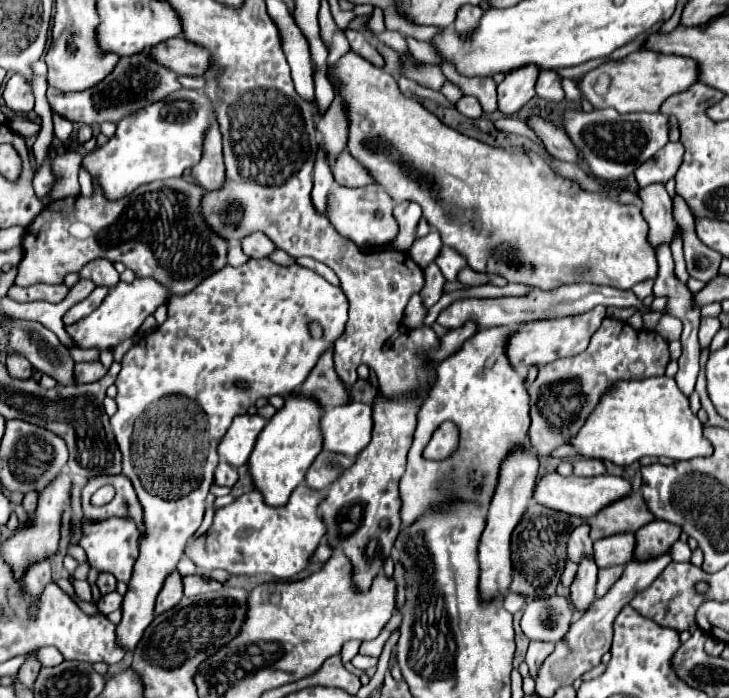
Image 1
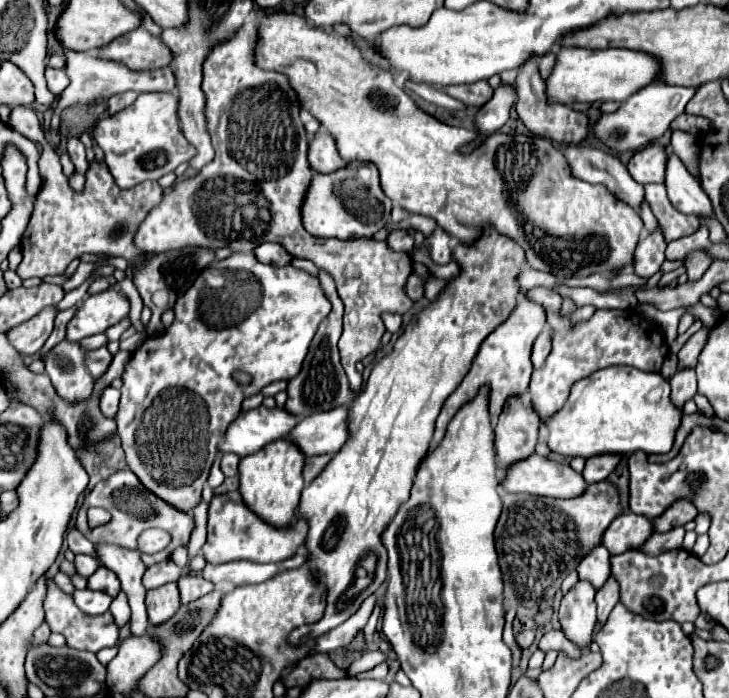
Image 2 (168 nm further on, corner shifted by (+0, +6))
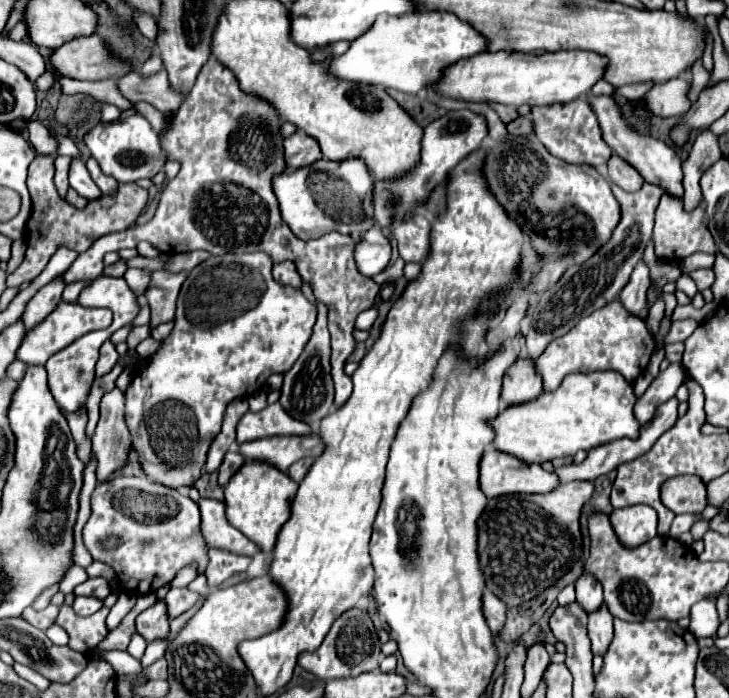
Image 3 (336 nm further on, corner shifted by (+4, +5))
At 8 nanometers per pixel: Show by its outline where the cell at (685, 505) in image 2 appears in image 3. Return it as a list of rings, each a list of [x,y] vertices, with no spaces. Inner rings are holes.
[[[677,476],[663,484],[661,502],[673,514],[699,514],[705,508],[705,484],[695,476]]]

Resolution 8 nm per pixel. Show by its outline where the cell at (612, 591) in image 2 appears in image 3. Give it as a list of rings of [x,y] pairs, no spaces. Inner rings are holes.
[[[605,602],[589,614],[587,630],[589,630],[593,652],[595,654],[605,654],[607,646],[611,644],[611,636],[613,636],[613,616],[609,614]]]

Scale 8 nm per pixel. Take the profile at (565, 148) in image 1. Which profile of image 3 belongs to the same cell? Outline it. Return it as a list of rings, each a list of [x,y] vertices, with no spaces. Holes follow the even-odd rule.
[[[611,184],[611,190],[623,206],[623,220],[615,228],[611,242],[607,242],[603,250],[599,250],[599,254],[589,258],[589,262],[583,262],[583,266],[569,266],[561,280],[541,296],[539,306],[535,308],[533,318],[529,322],[529,332],[525,336],[529,360],[539,358],[539,354],[547,348],[551,340],[567,334],[581,318],[615,300],[623,286],[629,282],[635,264],[643,258],[643,250],[653,234],[655,206],[659,204],[663,190],[651,184],[643,184],[643,188],[633,194],[621,190],[617,184]]]

